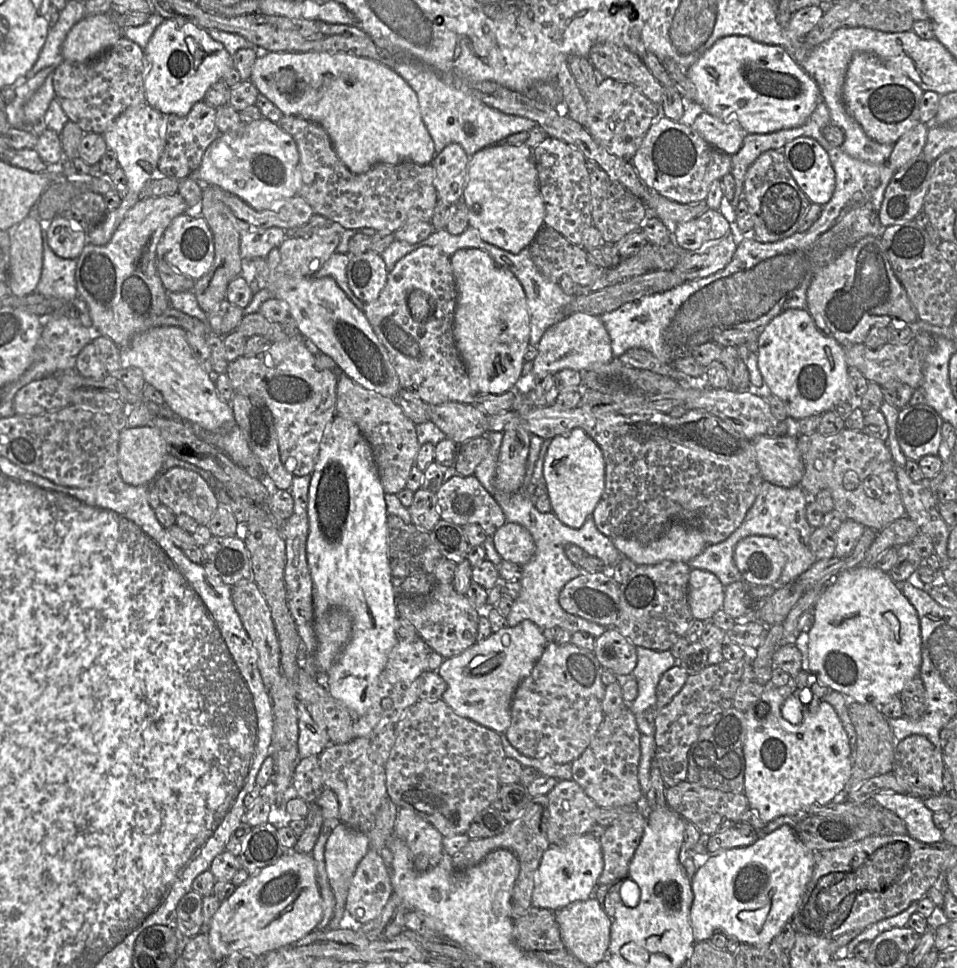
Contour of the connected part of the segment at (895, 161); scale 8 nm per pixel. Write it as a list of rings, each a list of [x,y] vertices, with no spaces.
[[[919,122],[894,144],[887,160],[890,168],[896,172],[908,161],[922,153],[930,125]]]

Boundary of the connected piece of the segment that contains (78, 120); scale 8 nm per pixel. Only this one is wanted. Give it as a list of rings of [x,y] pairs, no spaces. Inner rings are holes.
[[[122,36],[113,46],[97,58],[77,63],[62,60],[53,70],[55,99],[61,105],[69,121],[77,124],[84,133],[103,134],[126,109],[145,102],[144,49]]]

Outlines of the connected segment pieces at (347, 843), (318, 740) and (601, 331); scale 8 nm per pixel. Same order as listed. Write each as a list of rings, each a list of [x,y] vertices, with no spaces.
[[[338,824],[325,846],[325,866],[334,895],[334,915],[328,929],[337,929],[346,911],[346,900],[355,870],[370,849],[368,833]]]
[[[298,703],[297,707],[299,738],[298,748],[300,758],[320,755],[330,744],[327,732],[311,717],[305,706]]]
[[[575,313],[551,326],[537,344],[537,356],[532,361],[531,377],[556,373],[563,369],[581,371],[593,364],[605,364],[614,357],[609,334],[599,316]]]

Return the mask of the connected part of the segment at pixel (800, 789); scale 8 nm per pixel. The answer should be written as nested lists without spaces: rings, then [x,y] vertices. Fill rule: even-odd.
[[[792,680],[788,685],[785,685],[782,687],[775,687],[771,685],[771,683],[768,683],[764,686],[765,686],[765,689],[761,695],[760,701],[768,705],[769,711],[764,717],[757,716],[756,714],[757,706],[752,707],[745,712],[746,734],[745,734],[744,744],[743,744],[743,753],[744,753],[744,758],[745,758],[744,795],[748,801],[749,808],[752,809],[765,824],[767,824],[770,821],[780,816],[799,815],[803,813],[805,809],[807,809],[808,807],[812,805],[826,805],[831,802],[834,802],[833,799],[844,789],[845,785],[850,779],[851,772],[852,772],[852,764],[851,764],[851,750],[849,747],[848,735],[836,711],[830,704],[828,704],[827,702],[821,701],[818,704],[817,712],[809,713],[807,708],[805,708],[805,704],[802,703],[803,708],[804,708],[803,719],[798,724],[792,724],[783,718],[781,714],[781,707],[783,703],[790,696],[798,697],[801,691],[798,688],[796,688]]]

